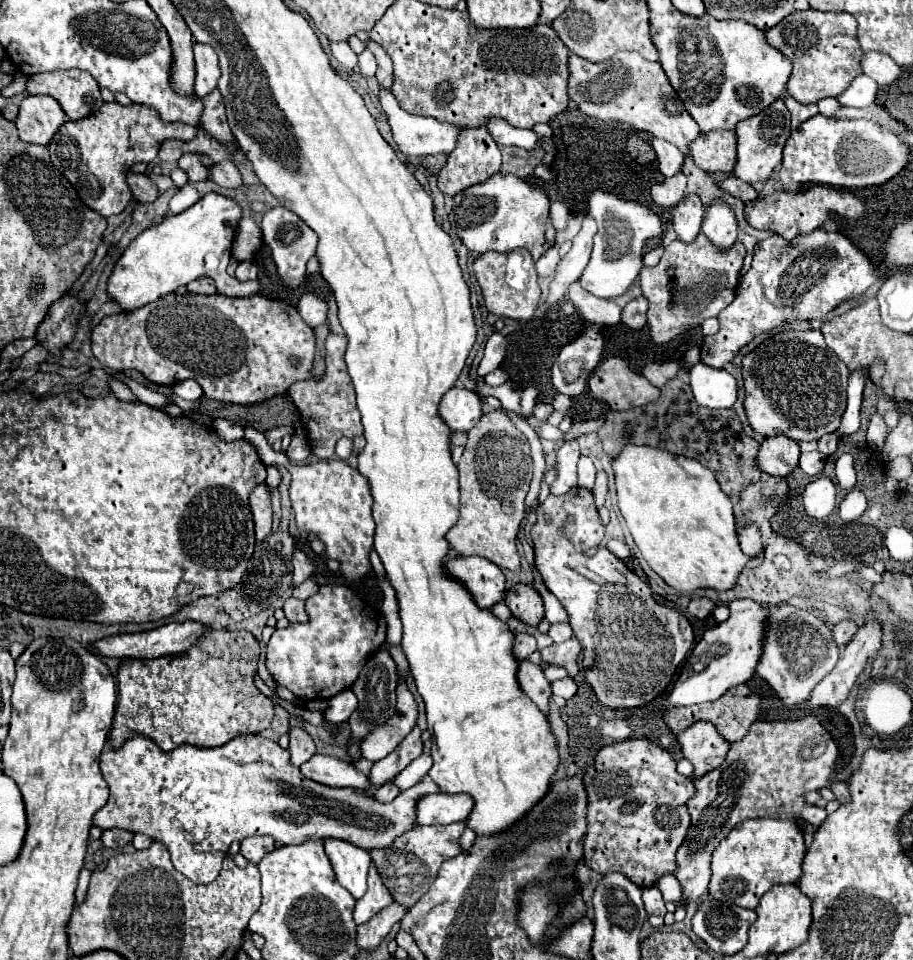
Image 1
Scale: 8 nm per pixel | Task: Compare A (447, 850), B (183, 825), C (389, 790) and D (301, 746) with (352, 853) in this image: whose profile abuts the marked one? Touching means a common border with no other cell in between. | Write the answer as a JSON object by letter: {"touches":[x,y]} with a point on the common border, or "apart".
{"A":{"touches":[370,857]},"B":{"touches":[347,841]},"C":"apart","D":"apart"}

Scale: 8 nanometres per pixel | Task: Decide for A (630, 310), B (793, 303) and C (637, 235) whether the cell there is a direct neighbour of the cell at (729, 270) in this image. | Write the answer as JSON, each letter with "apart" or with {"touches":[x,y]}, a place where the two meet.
{"A":{"touches":[647,307]},"B":{"touches":[728,304]},"C":{"touches":[639,273]}}

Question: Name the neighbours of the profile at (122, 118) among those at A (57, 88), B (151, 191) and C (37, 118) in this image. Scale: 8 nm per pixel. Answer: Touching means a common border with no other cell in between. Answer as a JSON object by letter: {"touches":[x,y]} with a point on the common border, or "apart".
{"A":{"touches":[86,116]},"B":{"touches":[127,183]},"C":{"touches":[55,133]}}

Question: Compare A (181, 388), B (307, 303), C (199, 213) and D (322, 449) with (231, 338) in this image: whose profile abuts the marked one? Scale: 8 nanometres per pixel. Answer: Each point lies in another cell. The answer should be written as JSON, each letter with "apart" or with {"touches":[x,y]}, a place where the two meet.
{"A":{"touches":[192,379]},"B":{"touches":[302,318]},"C":{"touches":[147,304]},"D":{"touches":[297,381]}}

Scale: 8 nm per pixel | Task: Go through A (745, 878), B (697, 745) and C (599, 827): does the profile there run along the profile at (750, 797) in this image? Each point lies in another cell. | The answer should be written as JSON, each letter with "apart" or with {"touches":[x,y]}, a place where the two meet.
{"A":{"touches":[726,836]},"B":{"touches":[715,767]},"C":{"touches":[689,827]}}

